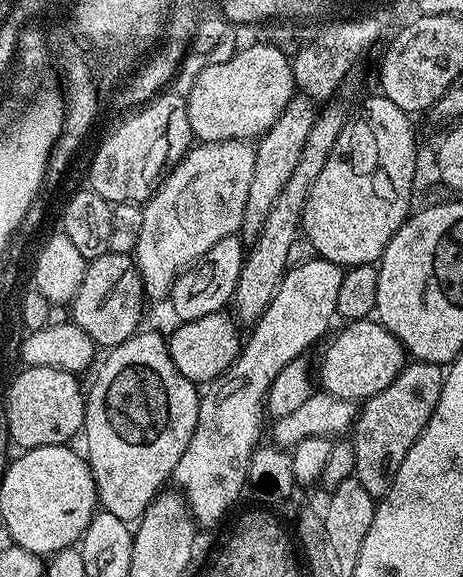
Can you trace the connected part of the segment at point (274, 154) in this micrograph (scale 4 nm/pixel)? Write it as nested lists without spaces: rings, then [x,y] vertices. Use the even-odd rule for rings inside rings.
[[[296,95],[291,98],[285,111],[281,111],[277,123],[273,123],[273,127],[269,127],[269,131],[258,138],[255,145],[253,183],[249,185],[249,199],[245,203],[241,230],[244,238],[254,239],[258,235],[259,228],[265,223],[265,215],[269,215],[269,207],[273,207],[277,195],[281,195],[281,187],[289,183],[289,177],[293,175],[293,167],[297,167],[301,159],[305,139],[309,139],[309,131],[313,127],[316,116],[316,102],[306,95]]]

